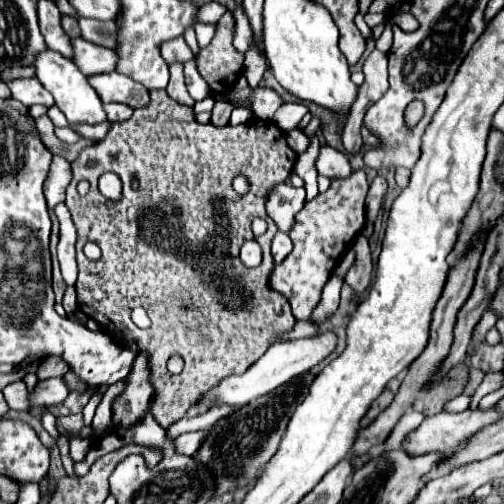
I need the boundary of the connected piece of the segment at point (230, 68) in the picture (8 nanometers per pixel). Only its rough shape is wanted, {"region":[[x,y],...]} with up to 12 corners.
{"region":[[220,17],[212,43],[196,57],[212,93],[230,91],[244,55],[234,47],[236,21]]}

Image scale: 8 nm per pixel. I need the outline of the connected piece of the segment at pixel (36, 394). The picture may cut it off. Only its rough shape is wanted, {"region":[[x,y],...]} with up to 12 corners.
{"region":[[64,379],[38,381],[28,401],[34,407],[58,405],[68,397]]}

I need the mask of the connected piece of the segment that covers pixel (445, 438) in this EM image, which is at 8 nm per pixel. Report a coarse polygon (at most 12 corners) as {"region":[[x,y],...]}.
{"region":[[438,413],[406,435],[404,451],[450,453],[500,415]]}

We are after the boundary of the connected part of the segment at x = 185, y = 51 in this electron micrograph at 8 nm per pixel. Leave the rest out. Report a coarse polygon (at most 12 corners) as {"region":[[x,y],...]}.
{"region":[[183,37],[162,43],[163,59],[171,65],[195,58]]}

